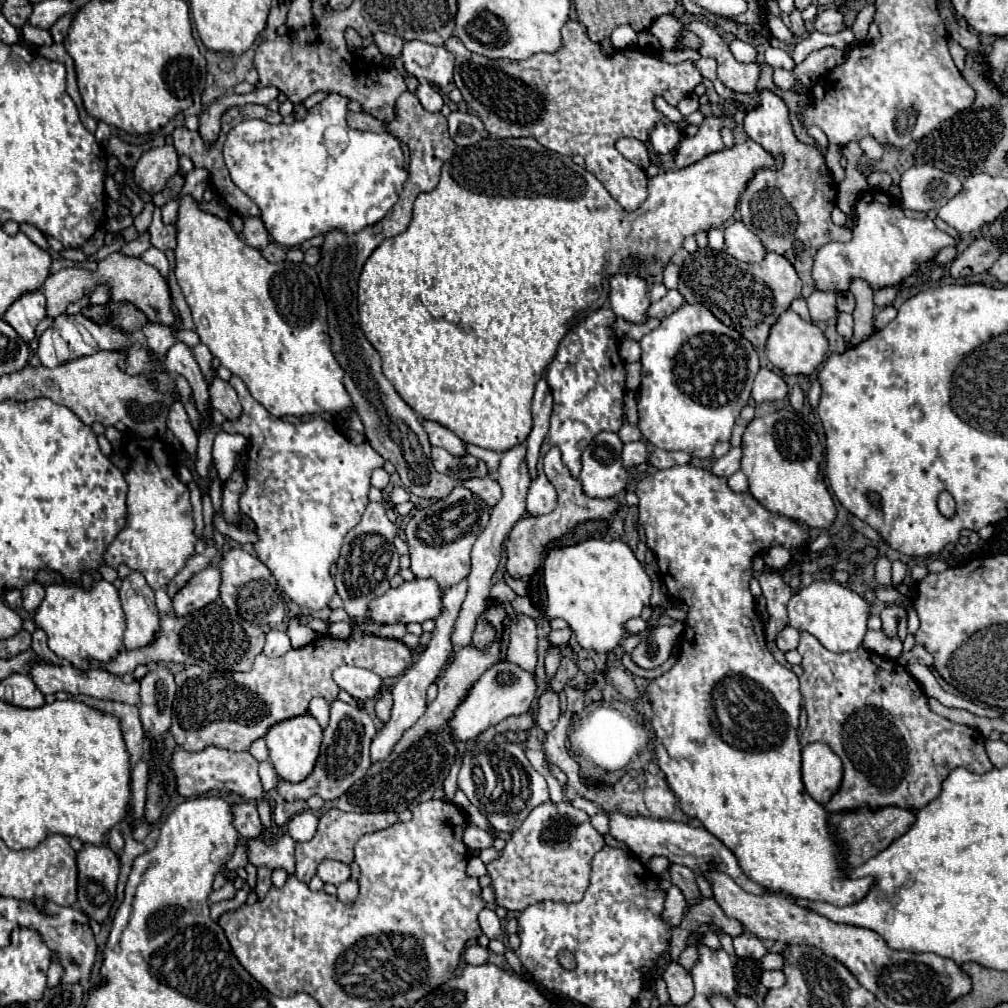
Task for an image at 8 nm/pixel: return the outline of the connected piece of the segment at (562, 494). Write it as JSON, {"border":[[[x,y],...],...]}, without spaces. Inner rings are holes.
{"border":[[[551,447],[549,453],[545,455],[545,475],[549,477],[549,481],[555,485],[557,495],[559,495],[559,505],[553,513],[543,515],[543,517],[533,517],[533,515],[525,515],[511,531],[509,531],[509,539],[507,539],[507,571],[511,577],[523,579],[527,581],[539,567],[543,561],[543,551],[547,547],[549,541],[573,531],[579,523],[583,521],[591,521],[591,519],[609,519],[611,515],[615,515],[619,511],[619,501],[617,499],[593,499],[587,497],[583,493],[583,487],[579,485],[579,479],[571,477],[569,469],[563,465],[561,461],[561,453],[559,449]]]}

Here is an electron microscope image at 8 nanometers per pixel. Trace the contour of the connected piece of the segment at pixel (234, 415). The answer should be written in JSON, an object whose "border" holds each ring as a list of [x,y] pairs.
{"border":[[[215,377],[213,385],[209,387],[209,395],[211,395],[213,409],[221,411],[229,421],[239,419],[239,415],[241,415],[241,403],[237,399],[235,389],[227,381],[221,381],[219,377]]]}

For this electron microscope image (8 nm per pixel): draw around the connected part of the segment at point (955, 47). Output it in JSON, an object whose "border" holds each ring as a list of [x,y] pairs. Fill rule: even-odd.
{"border":[[[949,41],[949,51],[951,51],[951,57],[953,57],[953,63],[955,63],[957,67],[961,67],[961,69],[963,69],[967,51],[965,51],[957,41]]]}

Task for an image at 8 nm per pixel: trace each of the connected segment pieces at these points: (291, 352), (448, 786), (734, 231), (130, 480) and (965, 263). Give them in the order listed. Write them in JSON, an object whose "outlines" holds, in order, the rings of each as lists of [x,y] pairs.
{"outlines":[[[[189,195],[179,199],[179,217],[175,225],[177,283],[191,307],[197,335],[201,337],[201,343],[209,347],[213,357],[217,357],[233,375],[241,377],[255,401],[275,417],[303,417],[327,411],[345,421],[349,417],[347,409],[353,407],[353,401],[343,385],[345,369],[331,351],[325,313],[327,301],[323,301],[315,269],[307,263],[269,263],[257,249],[241,241],[227,221],[201,211]]],[[[457,757],[457,761],[453,763],[447,779],[443,781],[443,789],[445,789],[445,801],[453,801],[455,797],[455,789],[457,789],[457,773],[459,773],[459,765],[463,763],[461,757]]],[[[737,221],[725,229],[725,243],[727,253],[739,261],[757,263],[767,255],[767,249],[759,241],[759,237],[755,237],[755,233],[751,233],[743,225],[743,221]]],[[[133,439],[131,441],[131,469],[125,475],[125,481],[129,485],[129,493],[127,493],[127,523],[121,529],[119,537],[115,537],[115,541],[111,543],[111,547],[105,553],[105,563],[111,565],[113,569],[117,569],[117,565],[127,563],[133,571],[141,571],[147,579],[147,583],[157,591],[157,589],[165,589],[169,585],[169,581],[183,569],[183,565],[187,563],[187,559],[193,555],[195,551],[195,533],[193,533],[193,509],[191,509],[191,501],[189,501],[189,489],[187,485],[183,485],[177,475],[173,475],[173,467],[171,467],[171,459],[167,453],[167,445],[159,439]]],[[[985,237],[977,239],[963,253],[955,257],[955,261],[951,263],[951,275],[955,279],[961,279],[961,277],[983,273],[999,259],[999,255],[1001,255],[1001,249],[997,243]]]]}

